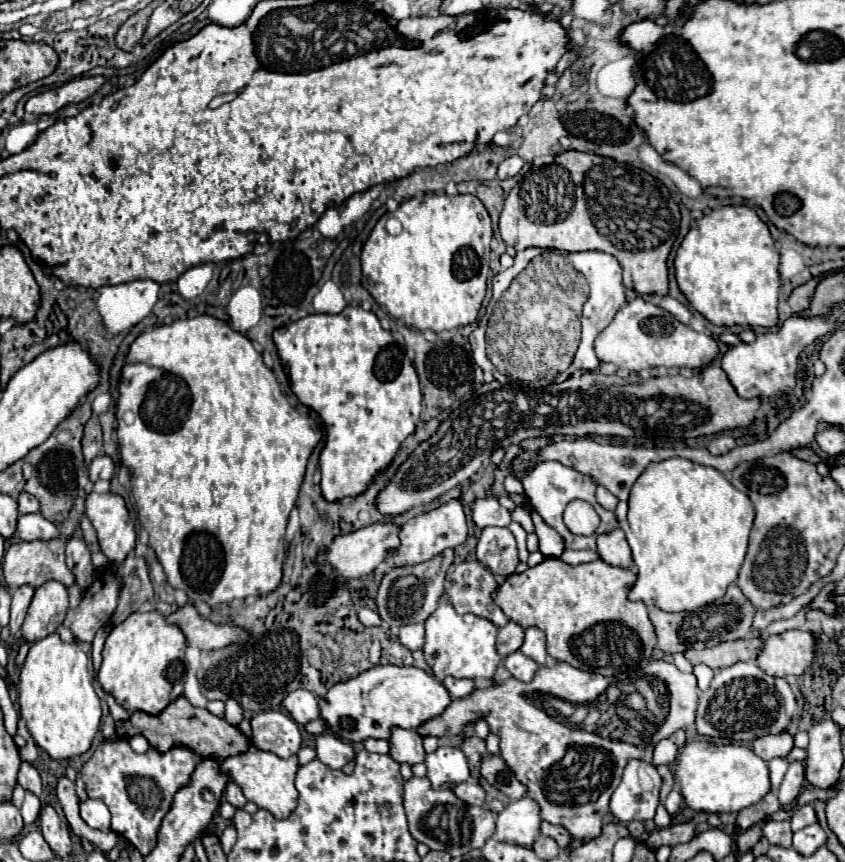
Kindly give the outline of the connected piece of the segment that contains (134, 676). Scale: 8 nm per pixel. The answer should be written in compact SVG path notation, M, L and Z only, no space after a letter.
M159 611L131 613L123 623L113 627L105 641L99 683L127 711L159 715L183 693L187 673L187 663L183 663L183 657L185 635L179 627L165 623L165 617Z

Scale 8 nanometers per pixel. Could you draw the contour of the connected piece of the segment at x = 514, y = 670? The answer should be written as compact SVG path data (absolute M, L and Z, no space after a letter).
M515 651L515 653L507 655L505 661L503 661L503 665L509 669L509 673L515 679L519 679L523 683L529 683L533 679L537 667L539 667L535 661L531 661L529 657L525 657L521 651Z

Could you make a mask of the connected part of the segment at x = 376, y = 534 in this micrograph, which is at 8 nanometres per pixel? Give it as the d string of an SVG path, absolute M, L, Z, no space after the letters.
M373 523L369 527L351 531L349 535L337 535L337 539L333 539L333 543L317 555L315 563L325 563L333 567L333 571L337 571L337 575L341 575L343 579L365 577L387 557L387 549L399 545L397 531L399 531L399 525L395 523Z

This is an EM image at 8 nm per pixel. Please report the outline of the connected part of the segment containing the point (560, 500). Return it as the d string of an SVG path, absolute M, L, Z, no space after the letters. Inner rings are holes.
M541 461L533 467L529 467L523 477L521 477L521 483L525 487L525 495L531 503L531 507L541 515L541 519L553 527L563 539L565 539L565 547L571 547L571 549L595 549L597 547L597 535L601 533L609 533L613 531L615 527L619 527L619 521L615 517L613 511L607 511L603 509L597 501L595 501L595 483L591 479L585 479L585 475L581 475L579 471L571 469L571 467L565 467L563 463L557 463L557 461ZM575 499L583 499L587 503L593 505L593 509L597 511L597 515L601 517L601 525L597 527L597 531L591 535L591 537L583 537L583 535L571 535L571 531L565 527L563 523L563 511L565 511L565 505L569 501L575 501Z

